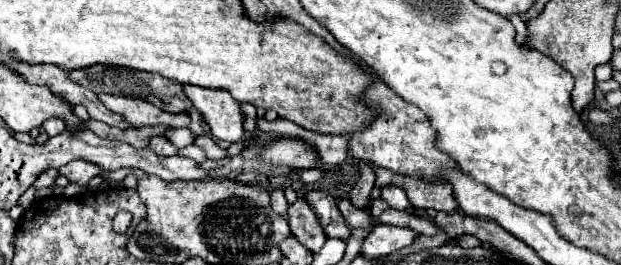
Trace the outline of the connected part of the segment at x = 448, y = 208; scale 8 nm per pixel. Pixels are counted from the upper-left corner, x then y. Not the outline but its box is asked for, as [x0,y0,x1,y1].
[400,176,460,214]

